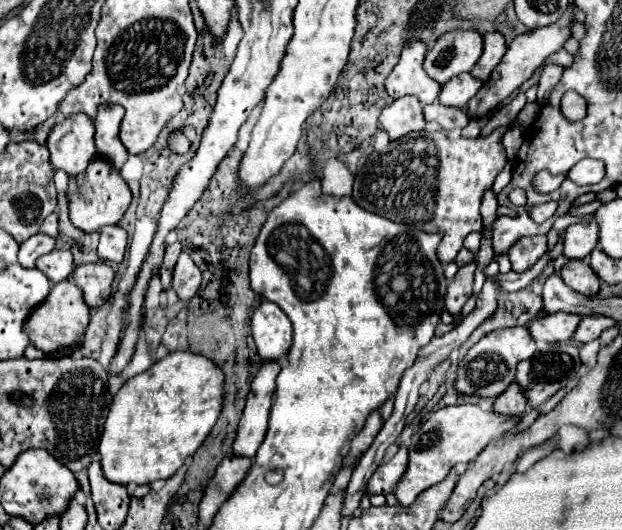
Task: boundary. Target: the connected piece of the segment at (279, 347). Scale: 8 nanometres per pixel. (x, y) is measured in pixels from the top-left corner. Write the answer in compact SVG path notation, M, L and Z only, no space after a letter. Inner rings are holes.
M264 301L252 315L252 337L264 361L278 361L292 345L292 323L272 301Z

